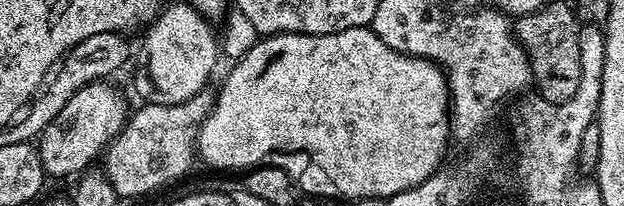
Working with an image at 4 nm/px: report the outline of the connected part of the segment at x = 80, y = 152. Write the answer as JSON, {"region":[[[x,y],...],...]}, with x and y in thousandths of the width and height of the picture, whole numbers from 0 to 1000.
{"region":[[[171,383],[152,388],[130,422],[98,519],[91,578],[79,597],[59,670],[63,767],[69,796],[69,835],[77,864],[114,859],[131,845],[147,816],[157,752],[189,665],[197,612],[204,602],[207,524],[197,451]]]}

